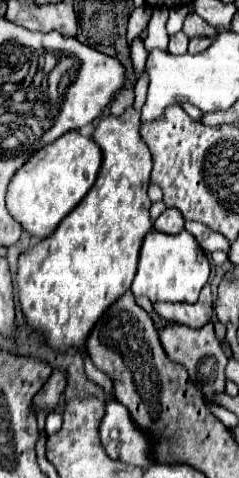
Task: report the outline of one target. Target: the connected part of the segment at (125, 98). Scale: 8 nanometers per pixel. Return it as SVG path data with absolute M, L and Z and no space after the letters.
M122 88L118 92L118 96L112 100L110 110L112 110L114 116L120 116L128 106L132 106L132 102L134 102L134 90L132 88Z

